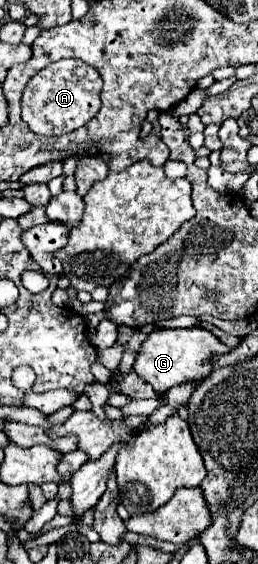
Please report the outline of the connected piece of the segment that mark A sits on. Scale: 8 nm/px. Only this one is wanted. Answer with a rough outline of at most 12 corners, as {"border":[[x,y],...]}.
{"border":[[78,59],[34,75],[22,119],[64,135],[100,111],[102,79]]}

